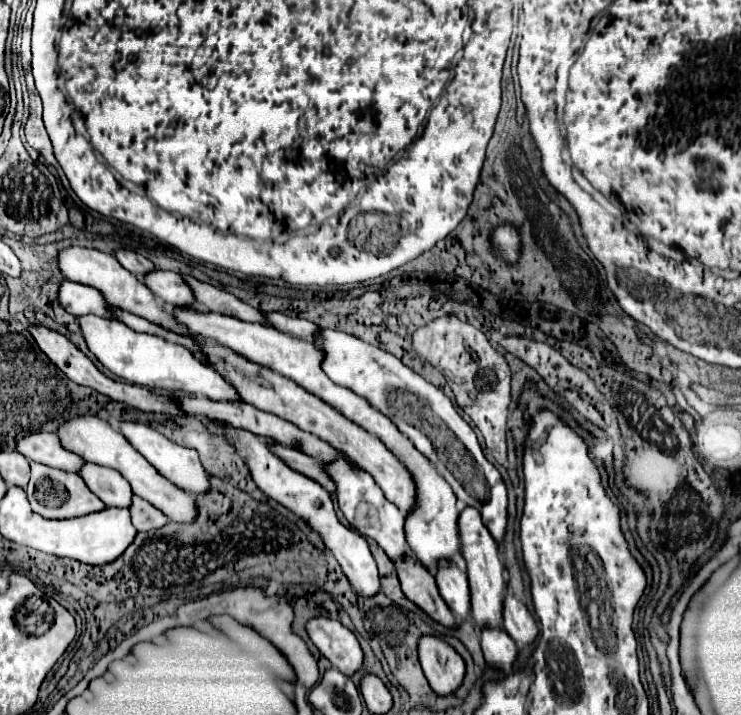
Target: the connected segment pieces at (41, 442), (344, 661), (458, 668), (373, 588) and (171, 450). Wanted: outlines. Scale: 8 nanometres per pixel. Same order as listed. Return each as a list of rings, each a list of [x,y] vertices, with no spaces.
[[[31,433],[17,443],[17,451],[31,461],[63,471],[79,471],[79,467],[85,463],[85,459],[73,451],[67,451],[59,443],[57,433]]]
[[[315,615],[305,625],[307,635],[317,645],[317,649],[337,667],[341,673],[351,677],[361,669],[363,651],[353,631],[349,631],[341,621],[329,619],[325,615]]]
[[[425,635],[419,641],[419,661],[435,693],[449,695],[461,685],[465,675],[465,661],[441,637]]]
[[[203,419],[203,425],[207,427],[207,431],[225,437],[235,447],[235,451],[239,451],[239,457],[247,463],[247,469],[251,471],[251,477],[255,479],[255,485],[269,499],[281,503],[283,507],[287,507],[289,511],[299,515],[307,525],[311,525],[311,529],[315,533],[321,535],[325,547],[333,551],[335,559],[339,561],[343,573],[347,575],[347,579],[349,579],[349,583],[351,583],[351,587],[357,595],[371,597],[379,591],[377,565],[375,565],[375,559],[369,551],[369,545],[367,545],[365,537],[339,523],[339,519],[335,515],[331,495],[319,483],[315,483],[313,479],[307,479],[307,475],[303,475],[303,473],[295,473],[293,469],[287,469],[283,459],[279,459],[279,455],[275,455],[273,449],[271,449],[273,445],[277,445],[275,439],[265,439],[263,435],[251,435],[249,431],[235,429],[229,423],[223,423],[223,421],[217,421],[217,419],[215,421],[213,419]]]
[[[121,423],[121,433],[159,473],[163,473],[165,479],[169,479],[179,489],[191,491],[193,495],[203,495],[211,487],[209,475],[205,473],[205,467],[199,463],[199,457],[197,457],[195,449],[181,447],[181,445],[169,441],[167,437],[163,437],[161,433],[153,431],[151,427],[147,427],[143,423]]]

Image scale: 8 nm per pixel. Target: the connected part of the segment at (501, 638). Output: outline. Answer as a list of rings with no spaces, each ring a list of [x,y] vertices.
[[[481,629],[481,649],[485,661],[495,667],[511,667],[517,657],[515,641],[505,633],[505,629]]]

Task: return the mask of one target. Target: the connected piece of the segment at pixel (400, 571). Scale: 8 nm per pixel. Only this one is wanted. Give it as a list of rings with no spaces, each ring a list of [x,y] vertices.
[[[407,555],[403,563],[393,563],[393,565],[395,565],[401,589],[407,595],[407,599],[419,605],[435,621],[447,627],[455,627],[455,617],[445,605],[445,601],[441,599],[433,575],[429,571],[423,571],[423,565],[411,555]]]

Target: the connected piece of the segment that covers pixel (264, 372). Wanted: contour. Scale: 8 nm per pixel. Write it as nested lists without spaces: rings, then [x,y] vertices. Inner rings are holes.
[[[201,339],[201,349],[207,353],[209,363],[215,371],[219,371],[219,375],[223,375],[227,381],[231,381],[237,389],[237,393],[241,395],[241,399],[245,403],[251,403],[253,407],[259,407],[261,411],[279,415],[281,419],[287,419],[289,423],[295,423],[301,431],[307,431],[311,435],[319,435],[319,439],[323,439],[325,443],[331,443],[331,447],[337,447],[339,453],[343,453],[345,457],[349,457],[353,463],[357,463],[361,469],[365,469],[375,483],[381,487],[383,495],[397,505],[401,511],[411,511],[413,503],[415,503],[415,485],[407,473],[407,469],[403,467],[403,463],[387,451],[387,447],[371,433],[363,431],[361,427],[357,427],[353,421],[345,419],[339,411],[335,411],[331,405],[327,405],[325,401],[321,401],[319,397],[307,393],[303,387],[299,387],[295,381],[269,371],[265,367],[259,367],[255,363],[251,363],[249,359],[233,353],[227,347],[209,343],[205,339]]]

